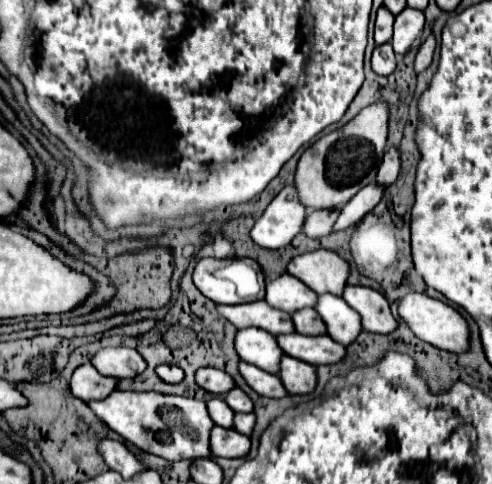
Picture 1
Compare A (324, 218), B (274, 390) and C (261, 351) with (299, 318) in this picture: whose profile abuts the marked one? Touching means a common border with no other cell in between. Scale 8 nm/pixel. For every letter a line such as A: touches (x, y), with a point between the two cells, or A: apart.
A: apart
B: apart
C: apart

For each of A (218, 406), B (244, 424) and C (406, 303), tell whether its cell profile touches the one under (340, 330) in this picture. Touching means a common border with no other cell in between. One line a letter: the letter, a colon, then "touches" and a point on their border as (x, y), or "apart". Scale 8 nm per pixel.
A: apart
B: apart
C: apart

